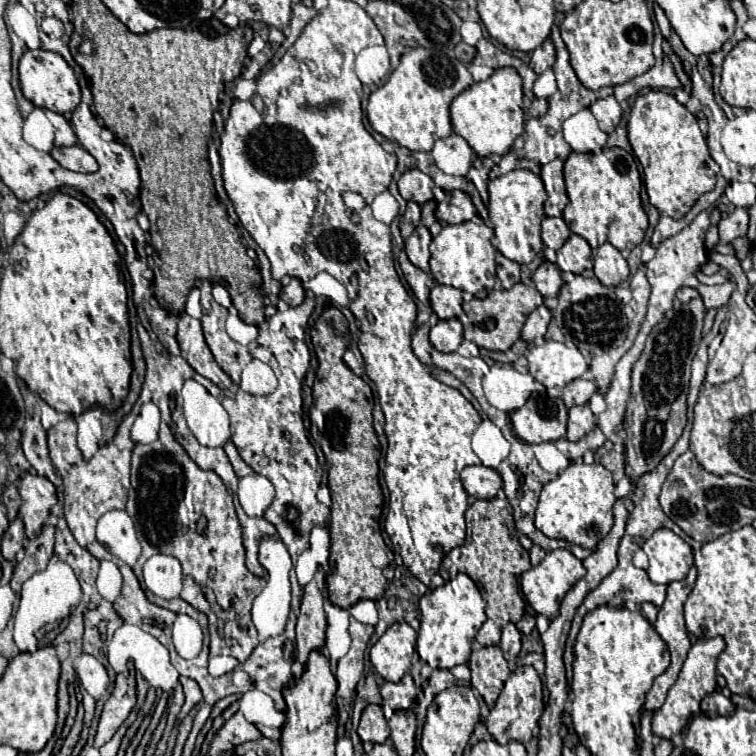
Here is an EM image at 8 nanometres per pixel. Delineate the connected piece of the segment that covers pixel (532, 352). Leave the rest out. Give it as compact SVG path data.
M553 340L533 344L527 350L527 360L529 374L545 388L563 388L587 370L587 360L577 348L569 348L567 344Z

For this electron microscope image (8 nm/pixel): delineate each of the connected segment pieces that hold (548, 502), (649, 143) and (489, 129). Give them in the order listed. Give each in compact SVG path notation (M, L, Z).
M571 462L565 472L543 486L539 506L535 510L535 526L549 538L567 540L583 548L595 548L613 526L613 488L615 484L611 472L605 466L597 462L589 466L583 462Z
M649 90L637 96L627 122L629 142L643 166L643 182L649 202L675 220L683 218L695 200L715 188L715 174L719 166L709 156L707 142L699 130L697 118L675 100L675 96L661 90Z
M497 68L487 80L471 84L451 102L453 130L463 136L477 156L507 154L515 138L523 134L523 88L515 68Z

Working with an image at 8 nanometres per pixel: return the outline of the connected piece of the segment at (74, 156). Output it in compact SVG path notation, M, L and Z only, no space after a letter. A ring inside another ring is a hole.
M79 144L75 146L67 146L67 148L53 148L51 156L67 170L73 172L97 172L99 164L97 160Z

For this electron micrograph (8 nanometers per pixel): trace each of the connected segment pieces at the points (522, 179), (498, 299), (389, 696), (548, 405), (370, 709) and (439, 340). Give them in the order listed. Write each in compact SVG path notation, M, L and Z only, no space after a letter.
M511 170L507 174L497 176L489 182L489 220L493 222L495 236L491 244L509 260L519 264L529 264L541 250L541 220L545 216L543 202L547 194L543 188L541 176L533 174L531 170Z
M521 282L513 284L509 290L505 288L491 290L483 300L473 298L471 302L463 304L463 310L467 314L465 338L475 342L479 348L507 352L521 336L521 328L527 320L527 312L531 312L531 308L537 308L539 304L543 304L543 296L535 288L525 286Z
M408 673L399 682L385 682L381 686L383 704L387 704L391 710L410 709L413 705L418 689L413 678Z
M531 396L525 406L517 408L511 414L511 424L517 436L527 444L541 444L541 442L555 442L559 438L565 438L567 430L567 408L561 398L551 400L549 396Z
M369 704L363 710L357 734L362 742L373 742L373 744L383 744L389 738L389 726L387 726L381 706Z
M457 318L439 320L431 328L431 344L439 352L455 352L463 340L463 326Z

